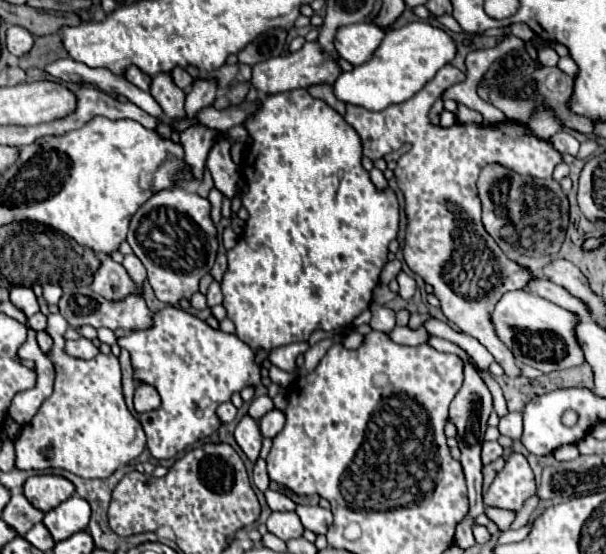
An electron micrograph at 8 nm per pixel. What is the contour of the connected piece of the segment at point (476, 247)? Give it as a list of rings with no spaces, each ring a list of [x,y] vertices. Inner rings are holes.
[[[445,64],[437,76],[427,82],[419,94],[399,106],[389,106],[387,112],[369,112],[361,106],[347,104],[347,124],[355,128],[363,142],[363,154],[371,160],[401,148],[409,142],[413,148],[397,160],[394,177],[403,196],[407,212],[407,238],[403,256],[407,266],[433,286],[433,294],[441,302],[441,312],[461,332],[477,338],[499,362],[507,376],[519,376],[517,362],[509,348],[497,338],[491,312],[495,302],[507,290],[521,290],[531,274],[509,260],[481,224],[481,202],[477,196],[477,176],[485,164],[499,162],[519,174],[549,178],[561,162],[561,154],[547,142],[539,140],[529,128],[517,122],[497,126],[453,124],[451,128],[433,126],[427,118],[431,104],[447,86],[465,80],[465,74],[451,64]]]

